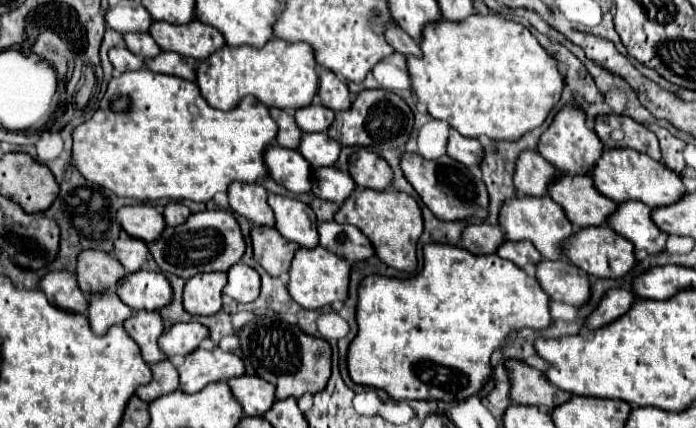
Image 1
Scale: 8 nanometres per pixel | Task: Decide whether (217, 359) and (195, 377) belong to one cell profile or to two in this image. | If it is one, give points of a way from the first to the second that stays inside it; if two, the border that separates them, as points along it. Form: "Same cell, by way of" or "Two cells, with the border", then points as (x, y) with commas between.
Same cell, by way of (205, 366)

